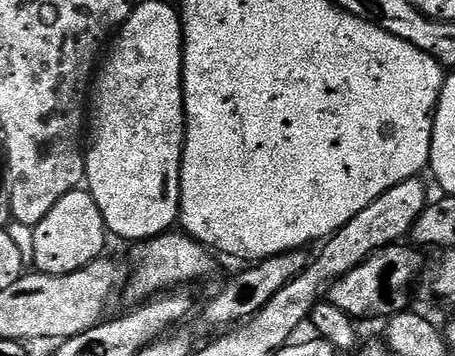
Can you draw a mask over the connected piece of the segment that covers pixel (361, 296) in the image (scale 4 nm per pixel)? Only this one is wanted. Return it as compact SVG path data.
M403 243L391 244L388 248L380 248L376 252L372 252L358 266L354 266L354 270L350 270L350 274L346 274L342 278L338 278L329 288L326 300L342 310L356 322L361 320L376 320L379 316L383 318L391 318L398 312L403 312L409 307L408 299L413 299L414 285L417 283L418 277L422 272L422 263L420 264L421 253L415 247L407 246L404 248Z

